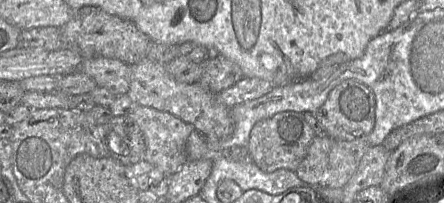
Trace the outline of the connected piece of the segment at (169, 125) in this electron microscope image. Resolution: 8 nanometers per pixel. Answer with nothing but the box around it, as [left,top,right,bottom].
[129,105,194,175]

